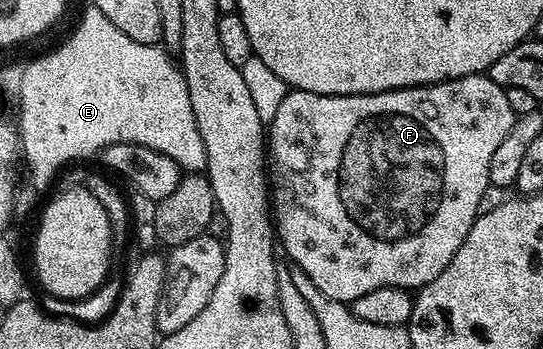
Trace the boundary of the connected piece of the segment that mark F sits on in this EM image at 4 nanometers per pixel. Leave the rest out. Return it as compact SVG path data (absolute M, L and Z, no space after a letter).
M485 74L444 80L438 84L423 84L419 88L396 88L390 92L372 92L362 96L328 96L327 94L311 94L304 90L289 91L283 98L278 112L275 113L275 118L268 121L267 124L267 156L271 161L271 219L275 225L275 236L279 241L280 251L282 248L293 259L292 263L301 268L303 274L307 274L307 278L311 278L311 282L315 282L315 286L319 286L319 290L323 290L323 294L327 294L327 298L338 300L340 304L352 305L355 298L359 298L362 294L367 294L371 290L379 290L383 286L419 290L423 285L430 284L432 280L439 278L439 274L443 274L443 270L447 270L447 262L451 262L451 258L455 258L455 250L459 250L459 246L463 246L471 226L477 220L484 190L490 183L491 154L495 154L495 149L499 147L499 142L503 142L503 138L507 138L507 130L511 130L514 119L515 115L511 110L510 103L507 102L505 89L499 87L496 82L490 80L488 75Z

